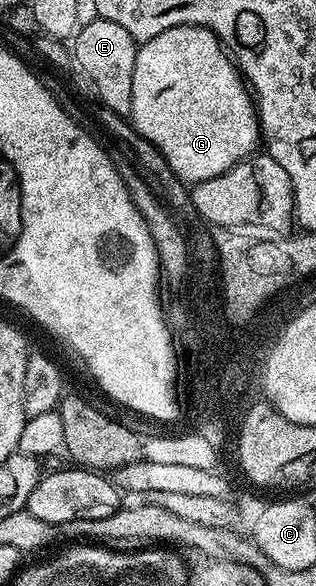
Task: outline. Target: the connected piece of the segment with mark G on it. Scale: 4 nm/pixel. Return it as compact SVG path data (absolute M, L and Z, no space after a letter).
M194 25L166 29L166 33L158 33L158 37L143 40L136 49L130 123L137 135L161 151L170 168L188 185L226 173L249 158L262 139L253 92L239 66L228 60L227 53L225 44L216 38L214 32Z

